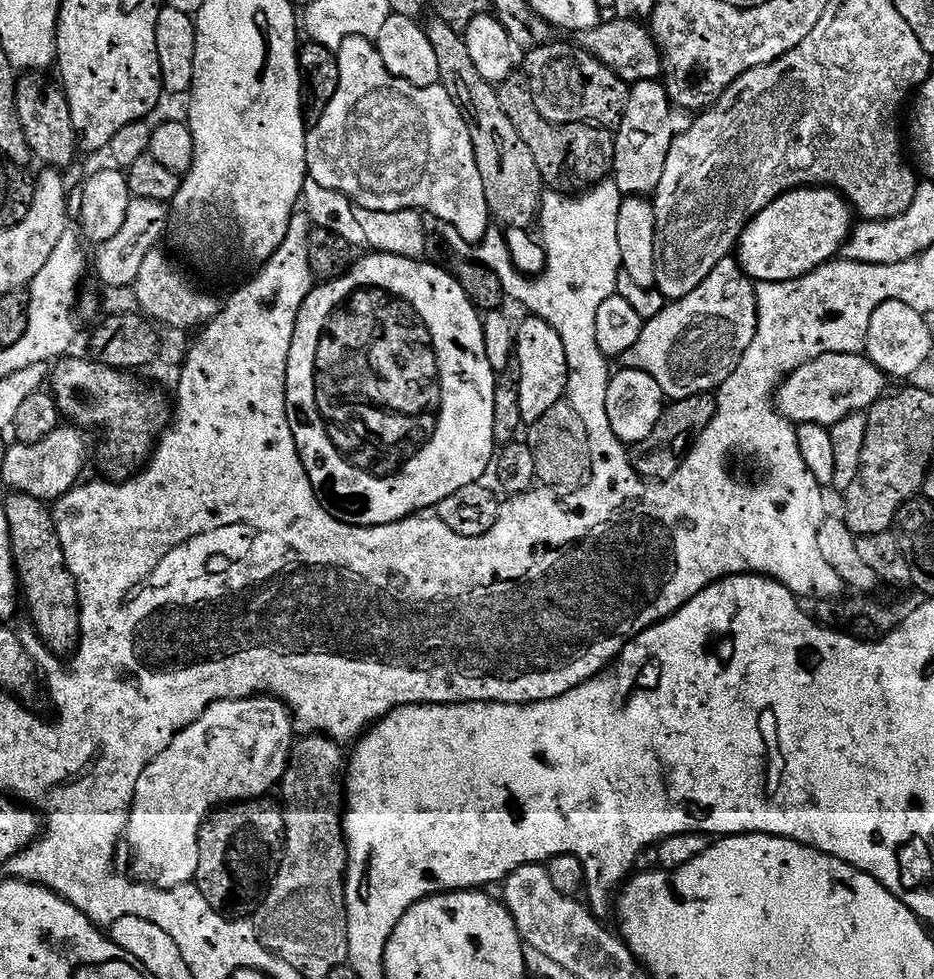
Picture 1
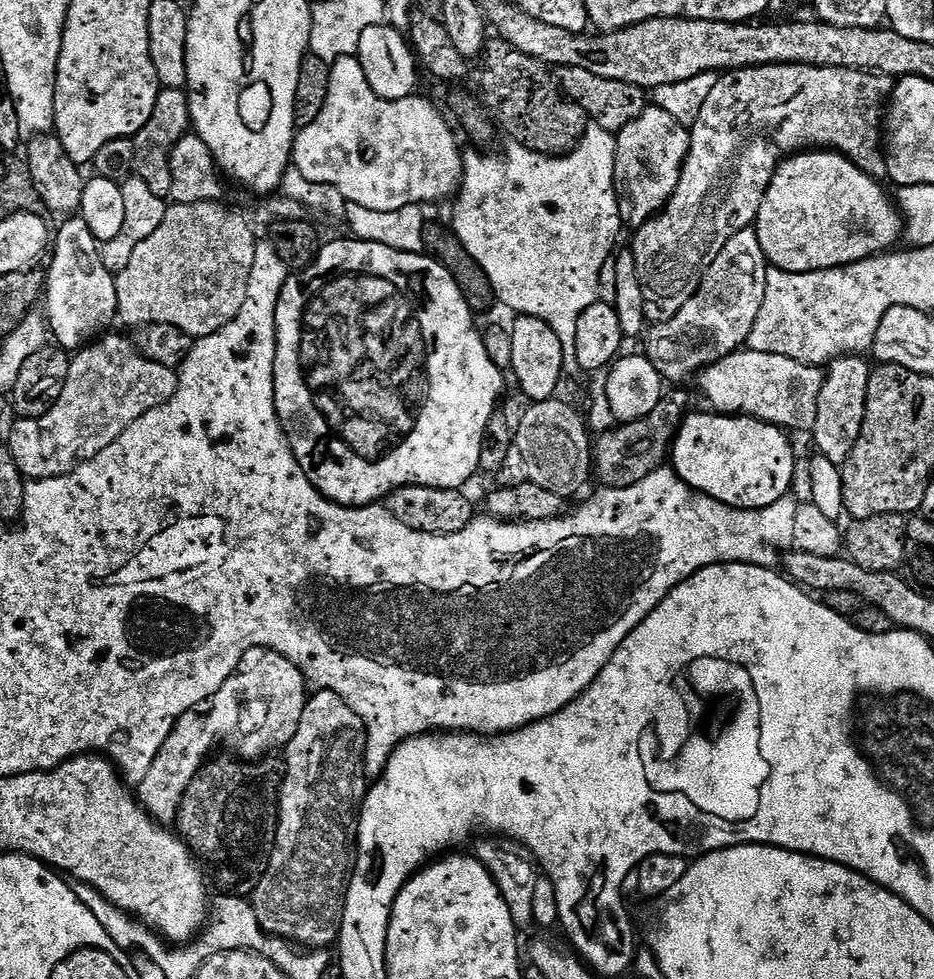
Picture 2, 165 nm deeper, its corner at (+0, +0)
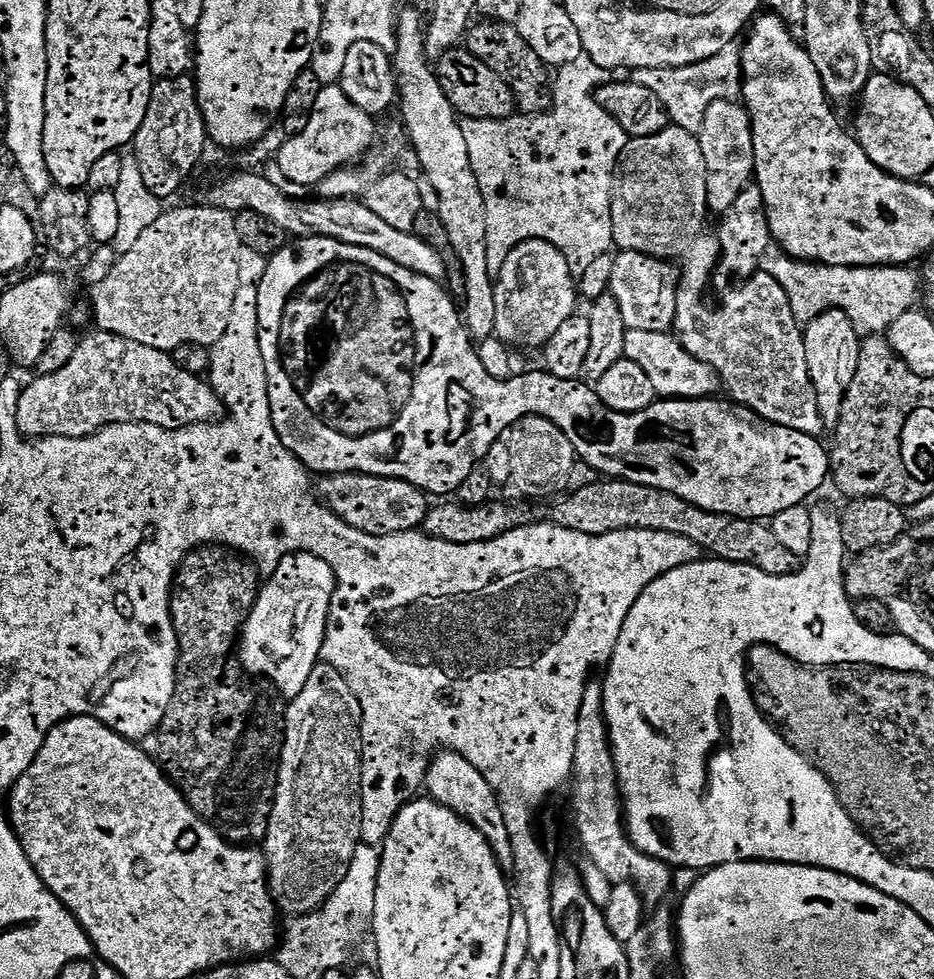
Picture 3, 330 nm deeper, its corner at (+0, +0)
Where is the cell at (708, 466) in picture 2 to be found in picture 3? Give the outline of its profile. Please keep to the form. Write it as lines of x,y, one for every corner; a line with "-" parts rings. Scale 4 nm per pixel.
306,236
297,239
295,242
289,243
287,246
280,249
275,256
268,260
268,269
262,278
262,286
258,294
258,322
260,323
260,345
262,346
262,358
266,362
266,378
268,379
268,397
270,398
270,414
274,418
274,430
278,430
278,438
282,442
282,446
286,446
286,450
290,454
298,457
309,473
327,474
329,476
336,476
340,472
360,472
363,476
385,476
386,478
398,478
410,482
414,486
418,486
423,492
431,494
436,498
444,498
447,494
455,493
458,486
462,486
462,482
466,482
466,478
470,478
470,474
475,468
497,447
496,439
503,437
508,429
513,424
518,423
522,418
527,416
544,416
546,419
554,422
560,430
562,430
572,440
572,445
575,446
579,459
590,467
595,468
597,472
603,474
608,478
619,478
622,480
629,480
635,484
645,484
651,488
657,488
663,492
674,494
678,498
682,498
686,502
690,502
695,508
701,508
707,512
714,514
726,514
734,518
746,518
747,520
762,520
765,522
771,521
772,517
782,514
782,510
790,510
790,506
798,506
805,502
811,501
811,496
819,490
824,484
824,479
827,481
830,476
830,452
827,447
823,448
820,445
821,441
810,434
802,434
798,430
790,430
786,426
778,426
772,424
768,420
761,420
757,412
753,412
750,408
745,408
743,404
729,402
727,399
716,400
717,398
705,398
702,400
677,400
675,398
660,398
656,403
652,404
646,410
641,412
615,412
610,410
602,402
602,398
596,393
595,387
591,383
585,382
583,379
577,378
574,380
567,380
566,378
555,377
554,374
547,370
540,370
540,372
524,372
513,374
506,380
499,380
491,377
486,372
486,366
482,366
480,361
480,353
477,345
474,343
473,336
465,324
465,317
462,315
461,309
456,304
457,301
450,295
447,287
439,280
432,280
430,277
423,276
422,273
411,272
406,270
406,266
398,266
398,262
390,262
390,258
382,258
382,254
378,254
374,250
366,250
362,246
350,246
346,242
338,242
334,238
318,238
317,236

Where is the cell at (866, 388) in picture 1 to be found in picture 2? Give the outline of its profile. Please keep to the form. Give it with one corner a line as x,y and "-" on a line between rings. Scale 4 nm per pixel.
751,350
731,352
699,373
700,388
717,413
753,416
767,424
777,424
793,433
811,433
815,426
816,403
825,373
819,367
803,364
782,354
762,354

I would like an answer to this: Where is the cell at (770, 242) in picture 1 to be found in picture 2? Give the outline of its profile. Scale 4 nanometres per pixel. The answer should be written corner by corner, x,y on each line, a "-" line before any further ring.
805,150
785,158
776,167
754,225
769,265
784,272
821,272
844,268
895,249
899,245
896,243
902,240
902,213
893,197
891,200
884,193
884,186
870,174
858,170
854,162
839,152

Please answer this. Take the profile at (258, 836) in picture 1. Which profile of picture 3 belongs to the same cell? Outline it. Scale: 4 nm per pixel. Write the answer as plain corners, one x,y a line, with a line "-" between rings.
205,546
192,555
186,557
178,573
178,591
174,596
174,619
178,625
182,655
176,682
176,697
172,699
172,707
164,716
158,733
162,740
162,750
158,763
170,777
173,784
179,788
186,802
211,828
215,828
225,841
237,846
256,846
263,841
265,832
268,831
268,819
272,813
272,804
276,800
276,779
280,773
280,755
284,749
284,714
286,704
279,695
268,692
255,692
244,685
245,677
238,667
238,637
248,621
248,615
256,604
257,595
262,587
262,576
251,560
229,550
223,546

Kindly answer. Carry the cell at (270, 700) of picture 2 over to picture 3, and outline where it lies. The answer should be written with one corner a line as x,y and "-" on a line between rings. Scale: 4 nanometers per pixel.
296,552
282,558
280,565
263,581
256,604
238,637
238,664
249,677
265,676
272,680
271,687
281,697
302,694
302,686
310,678
316,665
321,663
320,651
328,629
328,615
332,609
332,596
336,593
336,572
322,558
309,552

